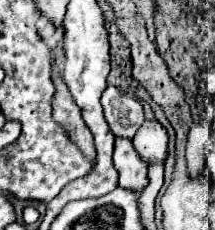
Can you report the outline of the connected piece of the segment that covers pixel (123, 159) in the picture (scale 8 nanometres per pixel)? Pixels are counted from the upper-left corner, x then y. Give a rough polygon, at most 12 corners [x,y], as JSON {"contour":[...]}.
{"contour":[[116,138],[114,166],[120,186],[142,192],[148,166],[126,138]]}

